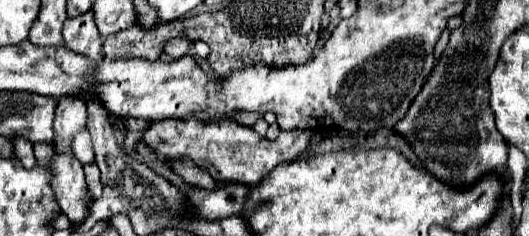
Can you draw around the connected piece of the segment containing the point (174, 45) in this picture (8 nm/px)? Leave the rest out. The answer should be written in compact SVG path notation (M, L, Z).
M176 36L176 38L172 38L172 40L168 40L166 44L164 44L164 54L166 56L170 56L170 58L182 58L182 56L186 56L188 54L188 48L190 48L190 40L186 38L186 36Z

